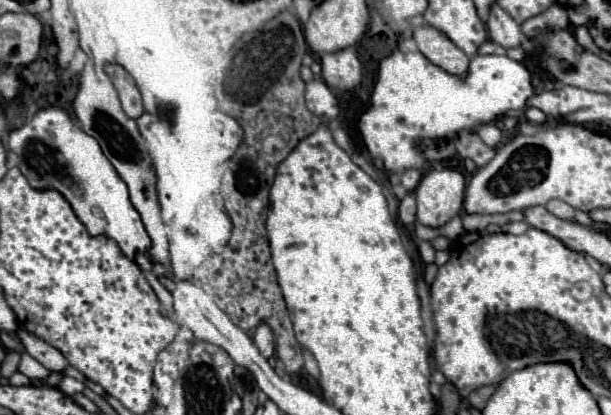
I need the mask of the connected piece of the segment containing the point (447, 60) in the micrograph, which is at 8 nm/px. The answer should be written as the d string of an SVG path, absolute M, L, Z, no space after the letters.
M427 24L413 28L413 38L419 46L419 52L425 54L425 58L429 58L433 64L441 66L443 70L455 76L467 74L467 66L469 66L467 54L461 48L457 48L443 32Z

